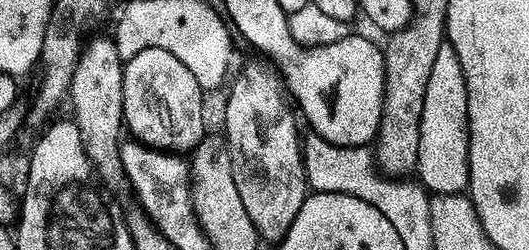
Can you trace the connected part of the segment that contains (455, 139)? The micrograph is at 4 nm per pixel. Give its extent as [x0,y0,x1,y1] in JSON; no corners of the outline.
[418,42,468,196]

